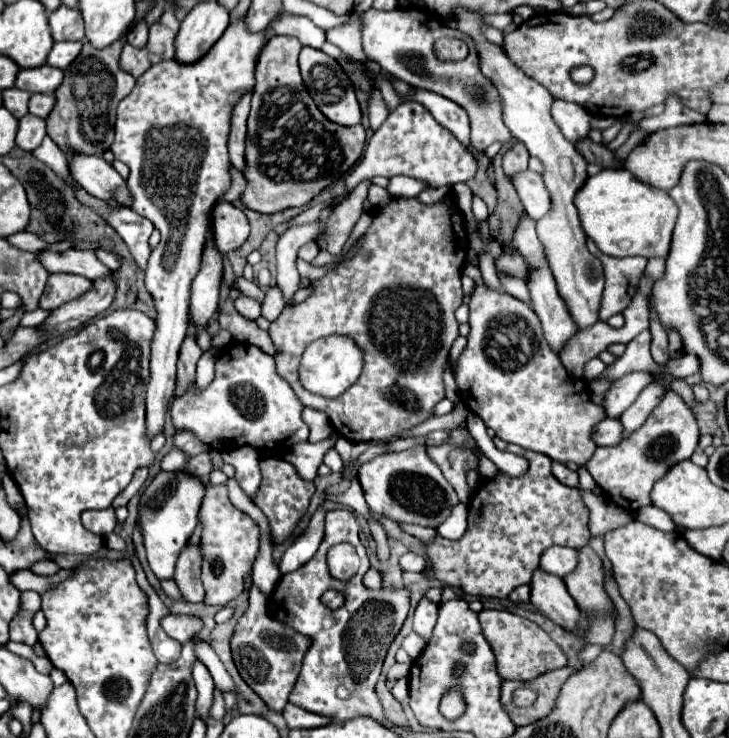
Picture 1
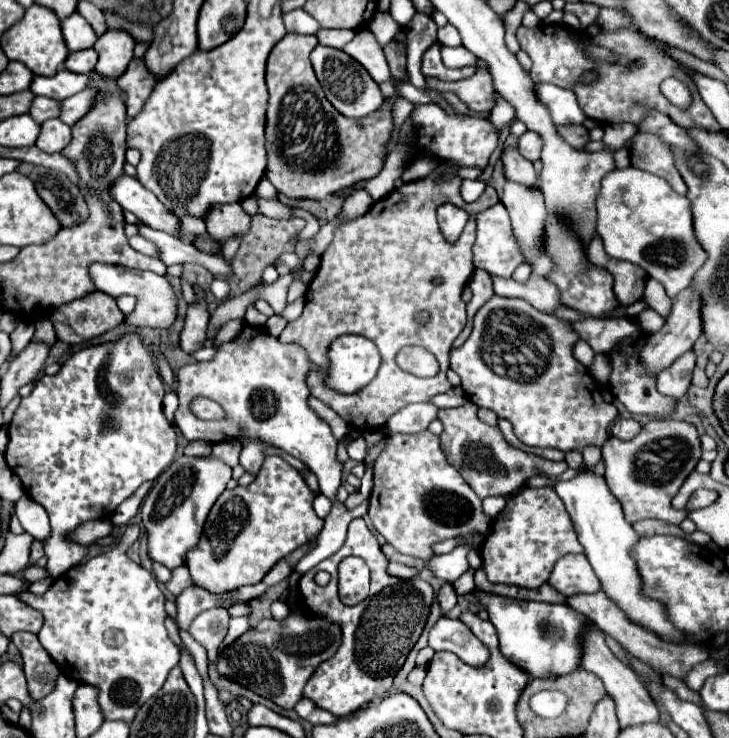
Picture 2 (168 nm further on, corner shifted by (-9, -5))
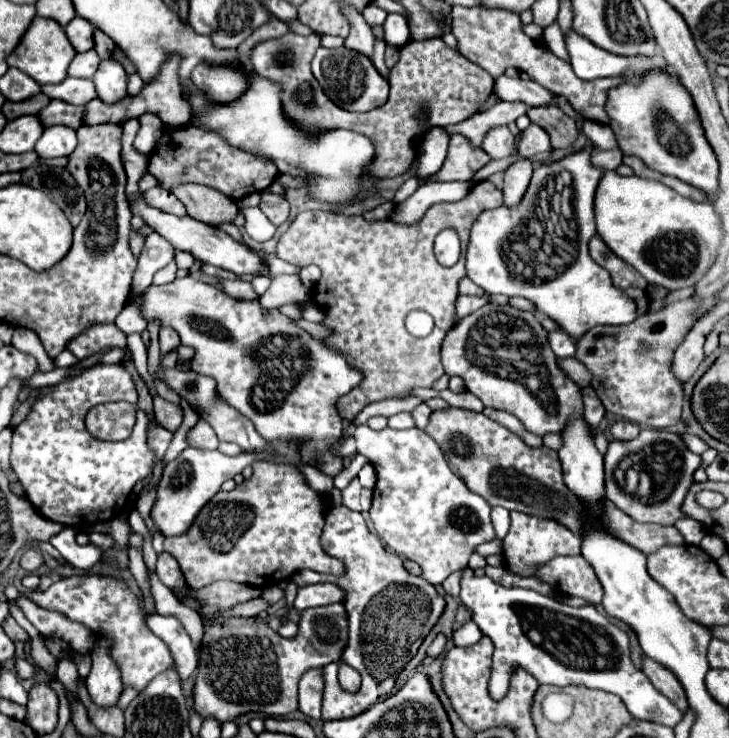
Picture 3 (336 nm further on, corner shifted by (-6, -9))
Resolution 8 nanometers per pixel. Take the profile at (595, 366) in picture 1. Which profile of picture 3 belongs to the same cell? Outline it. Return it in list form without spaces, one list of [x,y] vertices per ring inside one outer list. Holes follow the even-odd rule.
[[[559,329],[549,333],[549,345],[553,347],[553,353],[557,357],[573,357],[575,355],[575,349],[577,349],[575,339],[569,337],[567,333],[559,331]]]

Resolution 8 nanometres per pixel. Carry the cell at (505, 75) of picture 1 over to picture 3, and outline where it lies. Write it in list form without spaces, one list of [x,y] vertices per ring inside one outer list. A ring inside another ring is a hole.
[[[595,149],[593,153],[593,163],[603,167],[605,171],[607,169],[617,169],[621,165],[621,151],[619,149],[613,149],[613,151],[603,151],[603,149]]]

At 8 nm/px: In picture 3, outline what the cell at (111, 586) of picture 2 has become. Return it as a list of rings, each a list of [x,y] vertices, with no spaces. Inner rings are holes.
[[[73,575],[55,581],[47,591],[31,591],[29,595],[21,595],[15,585],[10,584],[5,587],[5,595],[7,599],[29,597],[45,609],[61,611],[71,621],[87,625],[95,635],[109,635],[113,639],[113,659],[117,659],[117,665],[121,667],[123,685],[133,685],[137,691],[141,691],[141,687],[145,687],[145,683],[149,683],[155,675],[173,667],[169,649],[165,643],[161,643],[161,639],[157,639],[157,635],[149,631],[137,597],[127,589],[125,583],[117,579],[99,575]]]

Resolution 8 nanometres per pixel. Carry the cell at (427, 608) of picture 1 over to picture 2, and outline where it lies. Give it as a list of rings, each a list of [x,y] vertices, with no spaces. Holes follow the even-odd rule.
[[[446,583],[444,587],[440,587],[440,591],[436,595],[436,601],[440,605],[442,615],[448,615],[454,609],[454,605],[456,605],[456,593],[454,593],[454,589],[452,589],[450,583]]]

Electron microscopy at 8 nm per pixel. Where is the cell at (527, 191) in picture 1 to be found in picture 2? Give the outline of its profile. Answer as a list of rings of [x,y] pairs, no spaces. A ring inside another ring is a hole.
[[[508,149],[502,155],[502,163],[504,163],[504,175],[508,181],[520,183],[524,187],[530,189],[540,189],[540,179],[532,167],[532,163],[524,161],[518,153],[518,149]]]

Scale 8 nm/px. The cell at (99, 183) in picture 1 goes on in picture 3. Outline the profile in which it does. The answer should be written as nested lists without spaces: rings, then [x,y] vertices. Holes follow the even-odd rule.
[[[139,195],[133,201],[131,211],[133,211],[133,215],[141,215],[145,219],[145,223],[151,225],[159,235],[163,235],[175,249],[187,251],[193,257],[201,259],[203,263],[209,263],[209,265],[233,271],[237,277],[241,277],[241,275],[265,275],[267,277],[269,275],[269,269],[267,269],[265,261],[255,251],[251,251],[247,245],[235,241],[233,237],[229,237],[221,229],[215,229],[215,227],[205,225],[201,221],[195,221],[191,217],[177,217],[177,215],[169,215],[169,213],[165,213],[161,209],[155,209],[155,207],[145,203],[143,195]]]

